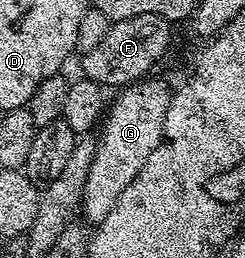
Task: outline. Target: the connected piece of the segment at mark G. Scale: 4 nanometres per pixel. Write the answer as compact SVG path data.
M156 77L142 78L139 82L123 87L117 93L120 95L113 102L111 99L107 107L106 117L98 130L96 155L90 164L82 203L82 214L92 224L99 224L110 212L110 208L118 204L118 196L126 192L130 180L134 180L138 172L142 172L142 164L150 160L150 152L154 152L154 148L158 148L164 139L166 108L170 108L174 90Z

